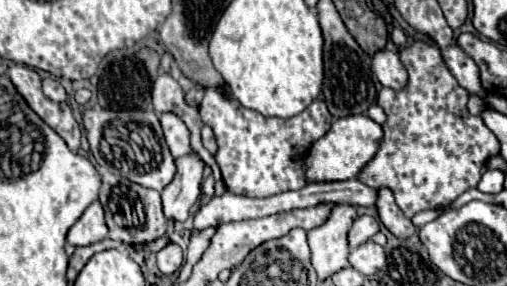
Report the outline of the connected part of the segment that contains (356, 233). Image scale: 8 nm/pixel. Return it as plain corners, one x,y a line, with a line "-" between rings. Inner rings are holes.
359,216
349,230
349,246
357,248
359,244
367,242
377,232
379,232
379,224
373,216

